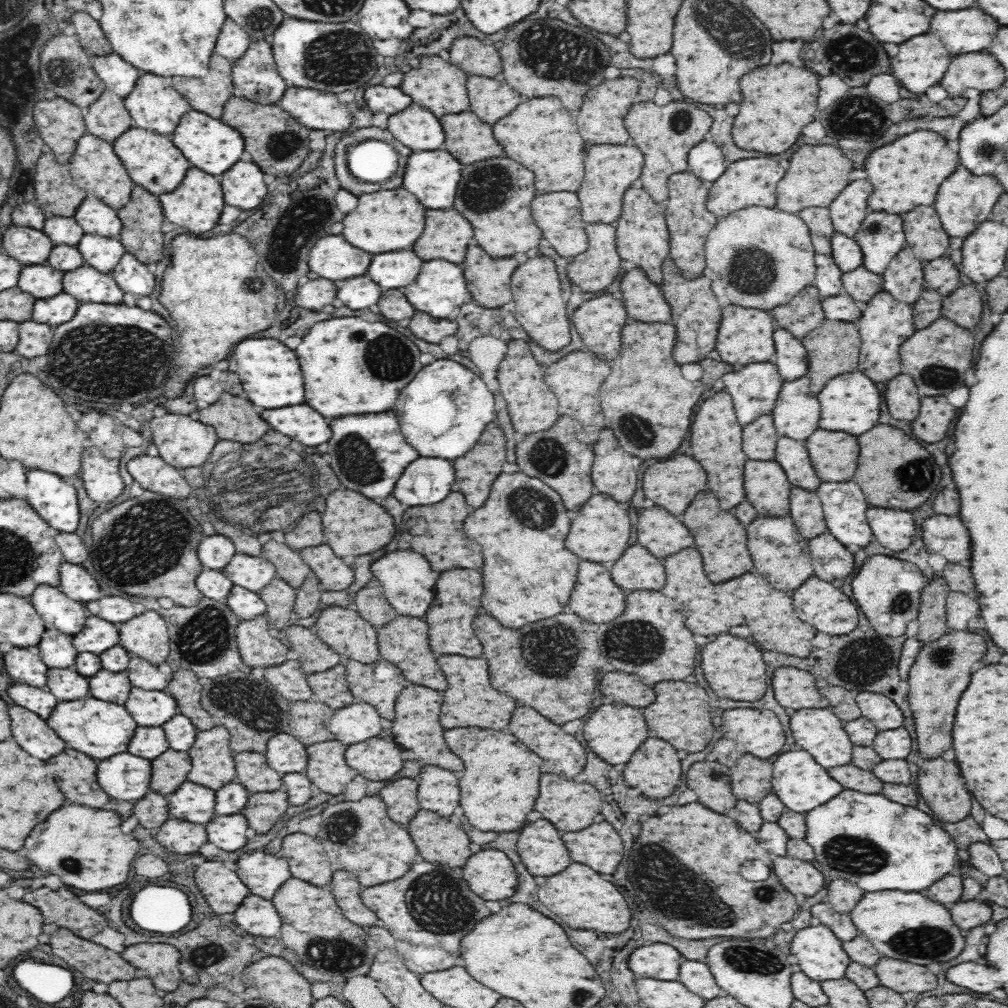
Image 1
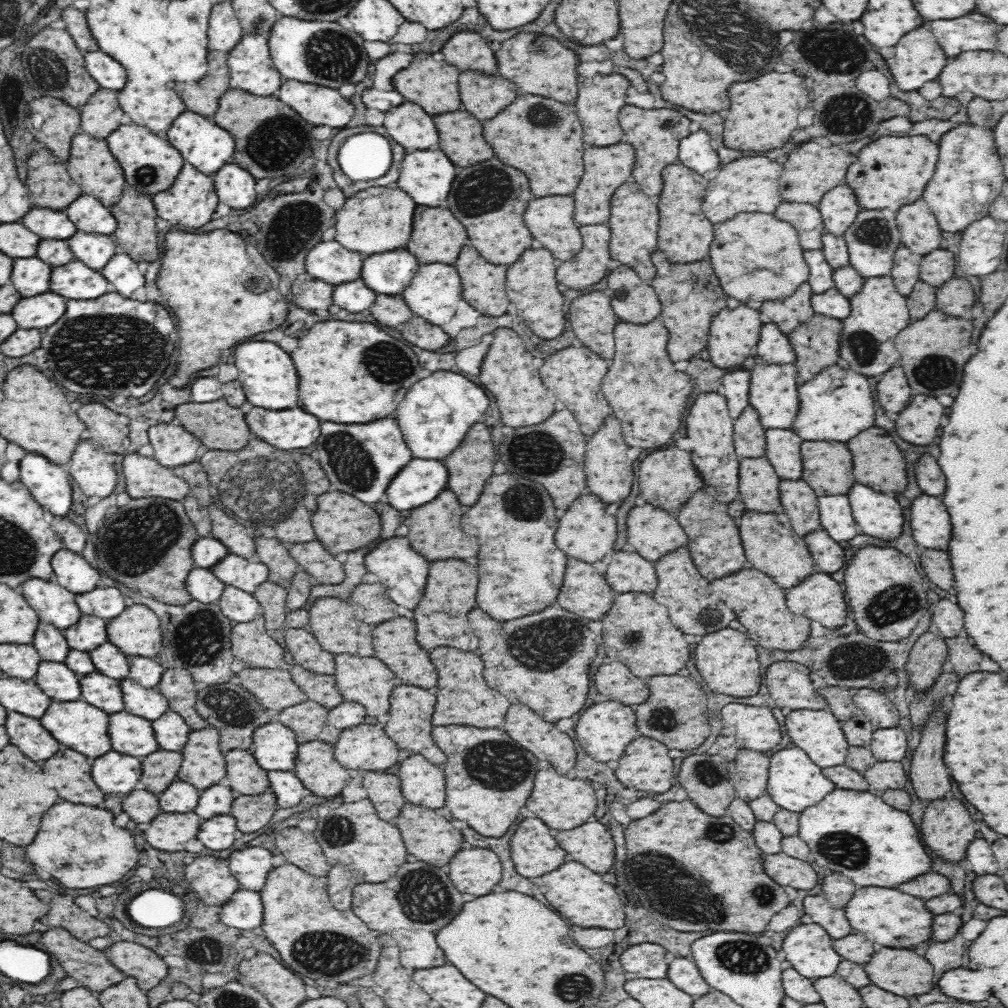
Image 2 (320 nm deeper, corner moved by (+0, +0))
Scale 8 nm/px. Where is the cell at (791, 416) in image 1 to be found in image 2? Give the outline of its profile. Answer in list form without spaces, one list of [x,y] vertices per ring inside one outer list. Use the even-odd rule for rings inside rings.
[[[795,363],[784,365],[756,364],[754,368],[749,369],[751,374],[750,396],[748,400],[756,410],[760,424],[768,428],[790,428],[798,410],[798,382],[796,382],[797,368]]]

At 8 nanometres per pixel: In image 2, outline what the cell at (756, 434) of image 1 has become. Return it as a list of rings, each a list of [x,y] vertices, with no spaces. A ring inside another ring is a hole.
[[[752,405],[746,406],[734,424],[733,443],[740,458],[760,458],[764,456],[764,427],[758,420],[758,412]]]

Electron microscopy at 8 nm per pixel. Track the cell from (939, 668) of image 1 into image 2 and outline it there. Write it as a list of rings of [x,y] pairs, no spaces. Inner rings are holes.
[[[942,710],[934,712],[932,720],[926,724],[926,730],[920,736],[920,746],[911,760],[910,782],[915,795],[926,802],[932,802],[932,798],[944,798],[952,786],[950,770],[942,760],[946,744],[944,726],[938,726],[942,718]]]

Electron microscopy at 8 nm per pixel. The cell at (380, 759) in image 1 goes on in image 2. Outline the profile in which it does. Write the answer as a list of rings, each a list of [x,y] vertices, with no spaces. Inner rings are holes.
[[[372,724],[356,726],[350,730],[340,731],[340,738],[333,744],[334,756],[344,768],[352,770],[376,770],[376,772],[394,771],[398,764],[398,747],[385,733]]]

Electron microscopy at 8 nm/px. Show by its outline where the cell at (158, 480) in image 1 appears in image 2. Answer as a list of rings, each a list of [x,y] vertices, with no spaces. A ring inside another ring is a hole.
[[[128,453],[123,458],[126,492],[132,499],[167,498],[181,501],[190,492],[188,482],[153,457]]]

